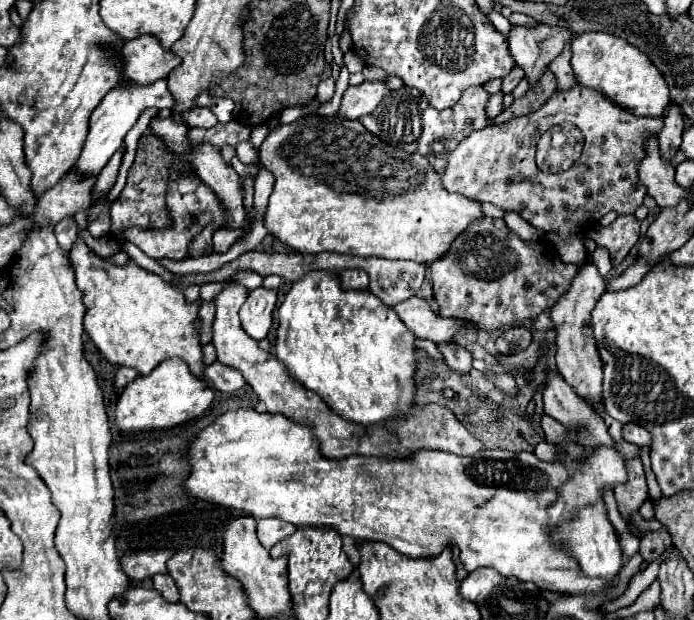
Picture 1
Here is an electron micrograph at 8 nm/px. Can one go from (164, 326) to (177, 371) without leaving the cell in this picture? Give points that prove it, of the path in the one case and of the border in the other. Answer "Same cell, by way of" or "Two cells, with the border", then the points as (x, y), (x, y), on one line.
Two cells, with the border (150, 374), (153, 368), (162, 364), (165, 360), (180, 358), (184, 360), (184, 363), (187, 363), (189, 370), (195, 376), (204, 379)

